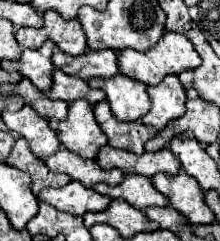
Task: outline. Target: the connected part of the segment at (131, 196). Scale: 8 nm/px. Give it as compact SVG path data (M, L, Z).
M139 174L125 176L125 180L119 186L97 184L93 190L103 196L109 196L109 198L123 198L125 202L129 202L133 208L139 208L139 210L145 210L149 206L167 206L169 204L167 198L153 188L151 178L139 176Z

